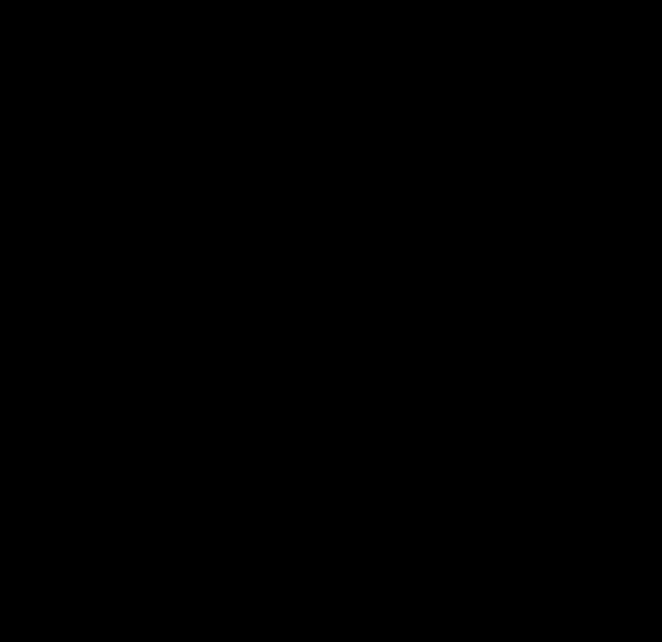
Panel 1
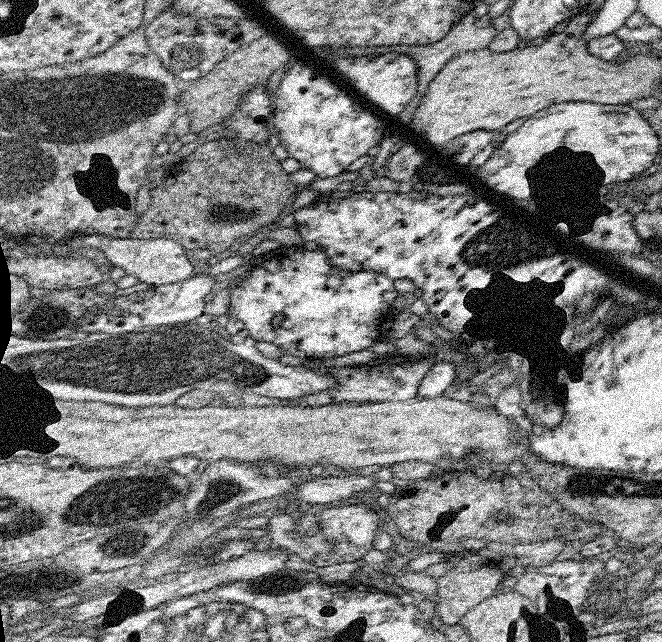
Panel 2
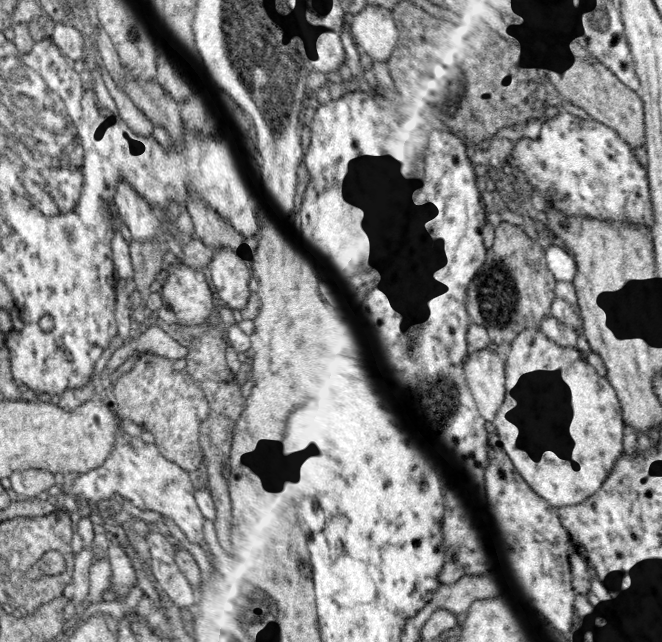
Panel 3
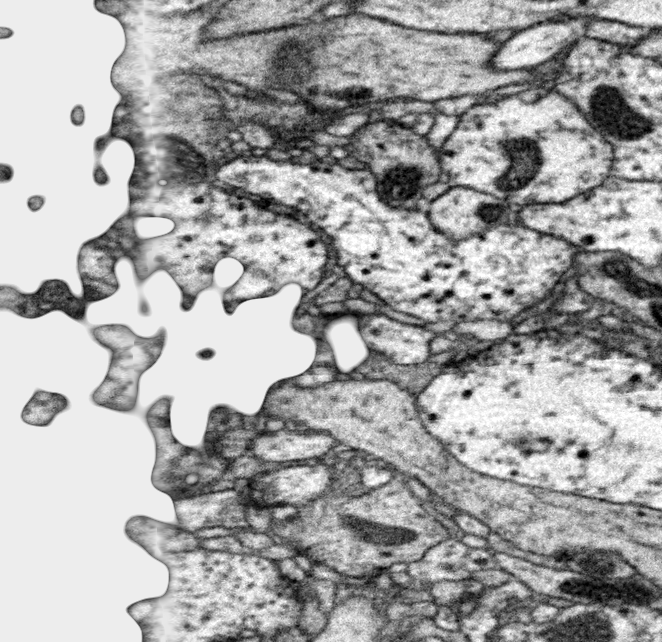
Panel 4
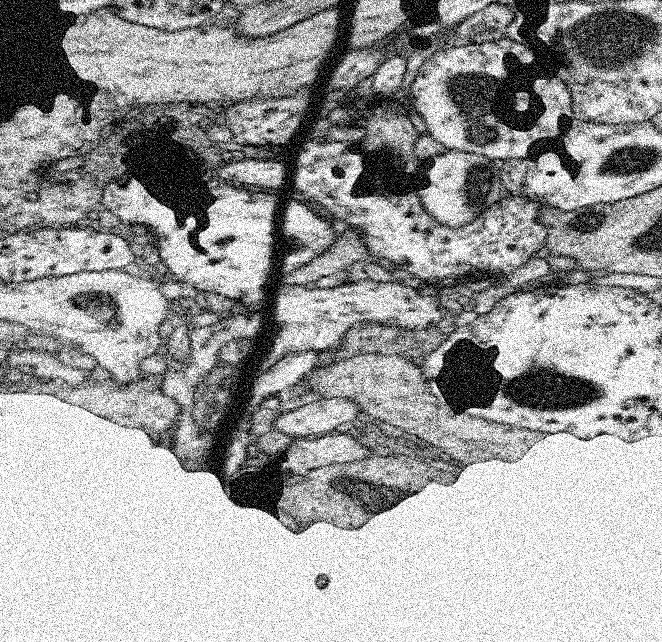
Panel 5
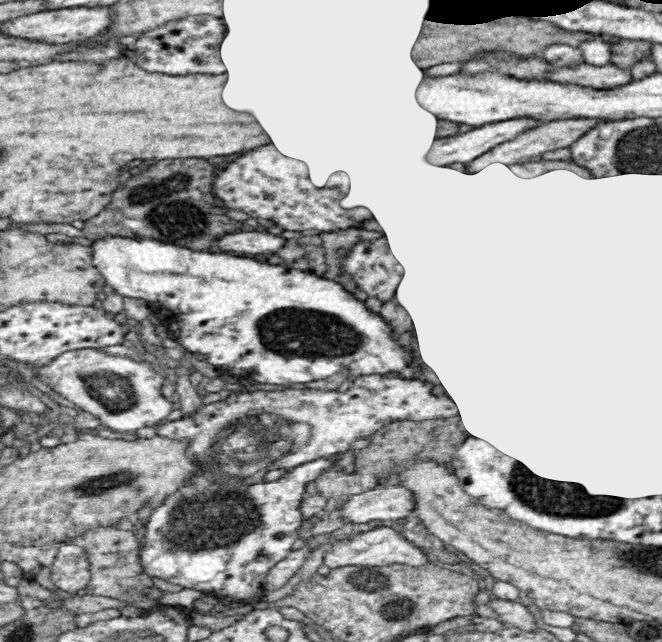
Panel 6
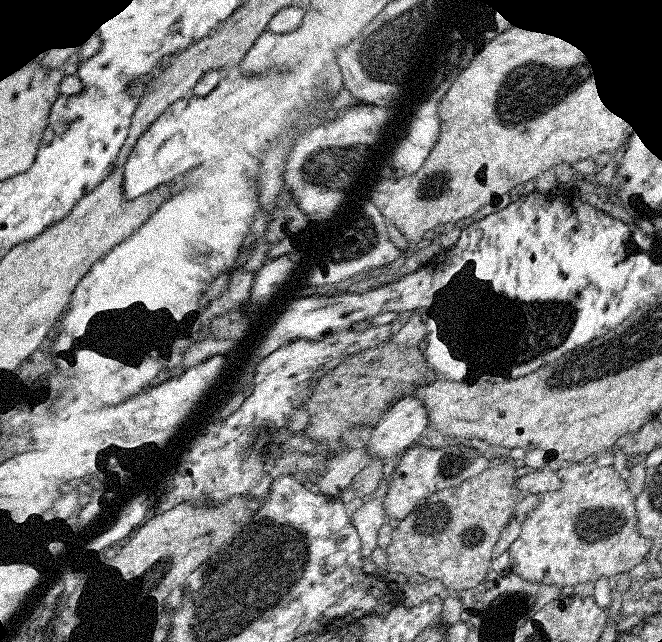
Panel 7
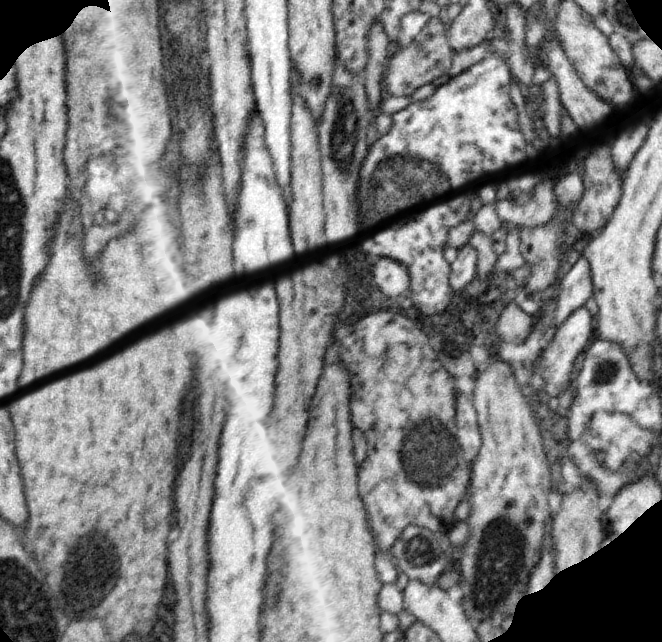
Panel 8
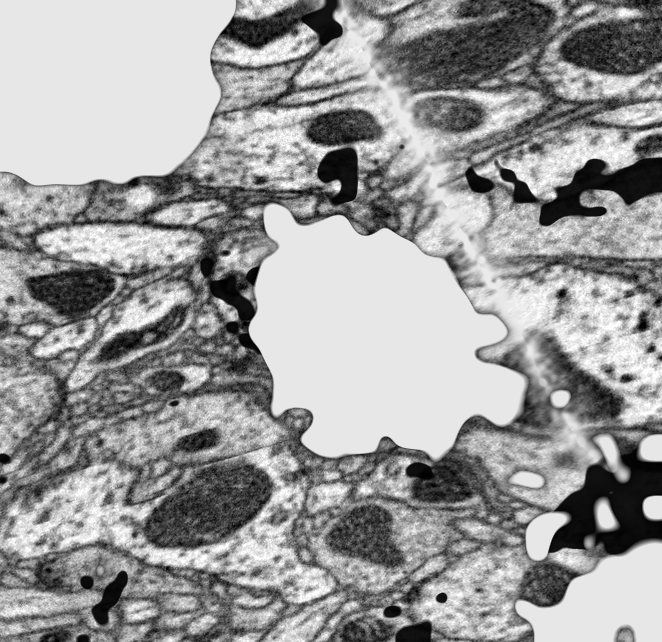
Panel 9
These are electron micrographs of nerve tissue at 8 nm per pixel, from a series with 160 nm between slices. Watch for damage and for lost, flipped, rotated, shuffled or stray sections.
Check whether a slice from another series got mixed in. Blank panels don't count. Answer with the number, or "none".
8

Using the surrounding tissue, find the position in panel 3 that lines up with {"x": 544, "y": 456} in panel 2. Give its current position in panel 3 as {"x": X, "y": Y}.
{"x": 283, "y": 411}

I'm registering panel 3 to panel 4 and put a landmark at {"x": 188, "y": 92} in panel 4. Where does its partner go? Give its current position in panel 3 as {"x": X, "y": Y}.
{"x": 521, "y": 83}

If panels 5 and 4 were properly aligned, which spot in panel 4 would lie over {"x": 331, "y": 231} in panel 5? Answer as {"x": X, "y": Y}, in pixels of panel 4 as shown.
{"x": 341, "y": 259}

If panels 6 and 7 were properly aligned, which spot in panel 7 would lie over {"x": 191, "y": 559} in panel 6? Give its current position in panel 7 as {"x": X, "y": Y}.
{"x": 259, "y": 618}

